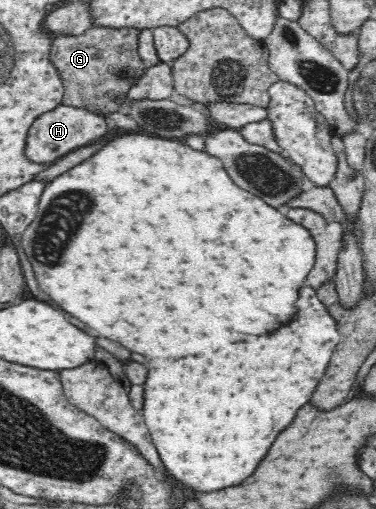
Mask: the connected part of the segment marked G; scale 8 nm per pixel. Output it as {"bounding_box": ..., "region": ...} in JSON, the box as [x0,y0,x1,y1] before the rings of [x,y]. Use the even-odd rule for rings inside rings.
{"bounding_box":[50,27,146,115],"region":[[[92,27],[80,35],[60,35],[60,37],[53,38],[50,61],[56,67],[59,77],[63,81],[65,91],[62,103],[68,107],[86,108],[91,112],[98,113],[98,115],[118,112],[119,107],[113,99],[126,97],[128,90],[146,71],[137,48],[138,34],[139,30],[135,27],[118,29]]]}

